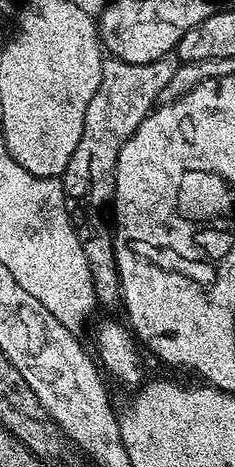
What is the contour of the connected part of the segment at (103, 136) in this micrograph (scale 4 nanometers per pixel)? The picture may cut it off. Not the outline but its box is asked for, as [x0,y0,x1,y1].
[62,53,178,304]

